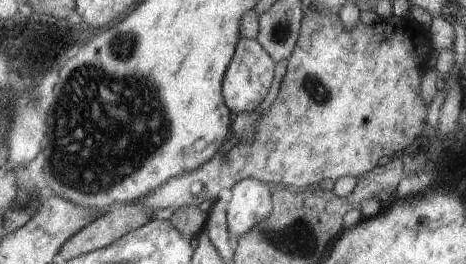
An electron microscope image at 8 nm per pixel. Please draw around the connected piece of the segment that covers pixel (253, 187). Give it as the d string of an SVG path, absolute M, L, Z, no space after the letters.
M243 178L232 186L226 216L233 241L247 234L255 224L271 214L275 189L275 186L265 184L257 178Z

